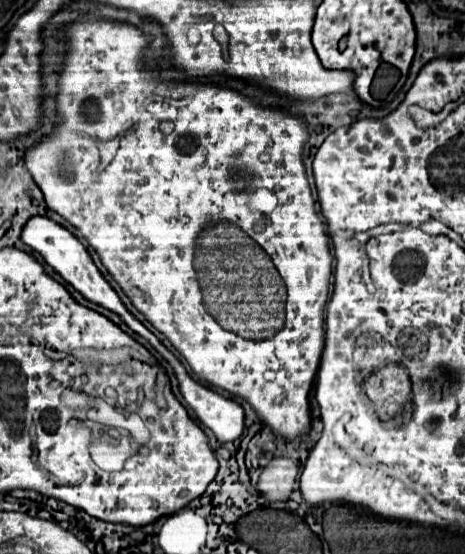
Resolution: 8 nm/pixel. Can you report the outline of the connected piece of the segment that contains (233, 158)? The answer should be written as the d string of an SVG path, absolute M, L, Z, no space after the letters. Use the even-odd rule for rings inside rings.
M87 18L87 20L77 20L75 24L71 24L69 28L67 28L67 38L69 38L69 48L71 48L71 52L65 56L65 64L63 64L63 70L61 70L61 74L59 74L59 96L57 96L57 110L59 110L59 114L61 114L61 124L59 124L59 128L57 128L57 134L55 136L51 136L49 140L45 140L45 142L41 142L41 144L37 144L37 146L33 146L33 148L29 148L27 150L27 154L25 154L25 164L27 164L27 168L29 168L29 172L31 172L31 176L33 176L33 180L37 182L37 186L41 188L41 192L43 192L43 196L45 196L45 202L47 202L47 206L51 208L51 210L55 210L57 214L61 214L65 220L69 220L79 232L81 232L81 236L95 248L95 252L99 254L99 258L101 258L101 262L103 262L103 266L107 268L107 272L113 276L113 280L121 286L121 290L129 296L129 300L131 300L131 304L145 316L145 320L147 322L151 322L153 324L153 328L155 330L159 330L171 344L173 344L173 348L177 348L177 352L187 360L187 364L191 366L191 370L199 376L199 378L203 378L203 380L207 380L209 384L213 384L213 386L217 386L217 388L223 388L223 390L227 390L227 392L231 392L231 394L235 394L235 396L241 396L241 398L245 398L253 408L255 408L255 412L261 416L261 420L275 432L275 434L279 434L279 436L283 436L283 438L297 438L297 436L301 436L301 434L305 434L307 432L307 428L309 428L309 402L307 402L307 394L309 394L309 390L311 390L311 384L313 384L313 378L315 378L315 374L317 374L317 368L319 368L319 360L321 360L321 352L323 352L323 342L325 342L325 305L329 301L329 288L330 288L330 280L331 280L331 264L333 264L333 256L331 256L331 246L330 239L327 236L326 226L324 225L323 219L320 214L315 210L315 200L313 200L313 196L311 196L311 188L309 188L309 182L307 182L307 176L305 176L305 166L303 166L303 160L301 160L301 150L303 150L303 144L307 142L307 138L309 138L309 130L307 130L307 126L305 126L305 122L303 120L299 120L299 118L293 118L293 116L289 116L289 114L283 114L283 112L277 112L277 110L269 110L269 108L261 108L261 106L257 106L257 104L253 104L249 98L245 98L245 96L241 96L241 94L237 94L235 90L229 90L229 88L221 88L221 86L213 86L213 84L201 84L201 86L197 86L197 84L165 84L165 82L159 82L159 80L155 80L153 76L155 76L155 72L151 72L151 70L143 70L143 66L141 66L141 56L143 56L143 52L145 52L145 48L147 48L147 36L139 30L139 28L135 28L135 26L131 26L131 24L121 24L121 22L105 22L105 20L93 20L93 18ZM183 96L187 96L189 98L189 104L185 106L185 108L175 108L175 106L165 106L165 100L181 100ZM163 120L171 120L173 124L175 124L175 130L171 132L171 134L163 134L161 130L159 130L159 124L163 122ZM121 134L125 134L123 138L121 138L121 146L119 146L119 150L117 150L117 154L115 154L115 158L109 162L109 164L105 164L103 166L103 162L101 162L101 150L99 150L99 146L103 144L103 142L109 142L109 140L113 140L113 138L117 138L117 136L121 136ZM219 222L229 222L229 224L235 224L235 226L239 226L247 236L251 236L269 256L271 256L271 260L273 260L273 264L275 264L275 268L279 270L279 274L281 274L281 278L283 278L283 282L285 282L285 286L287 286L287 306L285 306L285 324L283 324L283 328L273 336L273 338L265 338L265 340L245 340L245 338L241 338L241 336L237 336L237 334L233 334L233 332L227 332L227 330L223 330L209 314L207 314L207 310L205 310L205 306L203 306L203 296L201 296L201 288L199 288L199 282L197 282L197 272L195 272L195 268L193 268L193 256L195 256L195 246L197 246L197 238L205 232L205 230L209 230L209 228L213 228L215 224L219 224Z

